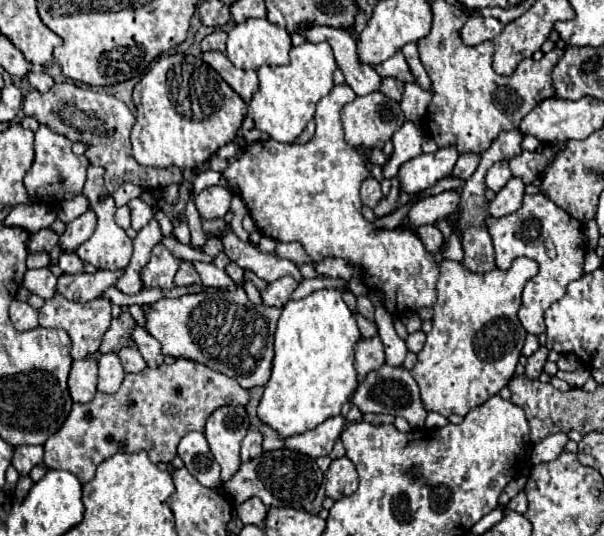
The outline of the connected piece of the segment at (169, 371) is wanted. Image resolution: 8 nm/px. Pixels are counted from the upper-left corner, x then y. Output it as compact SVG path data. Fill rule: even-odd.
M177 358L171 366L161 364L159 368L145 368L137 374L125 374L121 388L115 394L97 392L95 398L87 404L73 404L71 414L67 416L65 424L43 444L45 448L45 466L67 470L79 478L81 484L91 482L95 478L95 468L111 458L117 452L139 452L145 450L149 458L157 462L171 462L177 456L177 444L187 432L203 432L207 418L213 410L221 406L245 406L249 402L249 390L241 388L237 380L205 366L197 364L195 360Z

